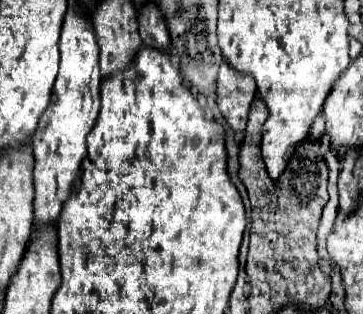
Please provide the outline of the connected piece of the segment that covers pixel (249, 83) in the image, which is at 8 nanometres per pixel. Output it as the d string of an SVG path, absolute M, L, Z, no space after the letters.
M227 62L221 64L217 78L217 104L235 132L243 132L247 126L247 114L255 88L257 86L251 74L241 74L239 70L229 68Z

